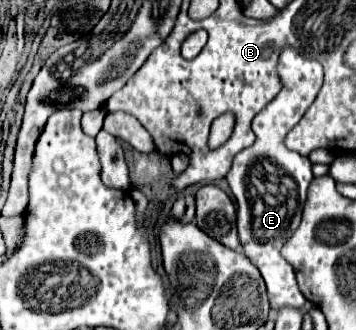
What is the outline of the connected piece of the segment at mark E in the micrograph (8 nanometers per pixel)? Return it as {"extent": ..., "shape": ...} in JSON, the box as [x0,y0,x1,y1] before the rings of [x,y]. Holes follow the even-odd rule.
{"extent":[227,45,323,313],"shape":[[[285,45],[279,55],[277,75],[283,87],[277,93],[277,97],[261,113],[257,113],[257,117],[254,117],[253,131],[257,135],[255,143],[243,149],[233,159],[233,167],[227,173],[227,181],[237,203],[239,239],[245,249],[245,255],[257,265],[257,269],[265,279],[273,313],[285,307],[299,309],[307,301],[297,287],[293,267],[281,255],[281,247],[299,227],[301,211],[307,199],[307,187],[313,179],[313,173],[311,173],[311,161],[307,157],[289,151],[283,141],[285,135],[291,131],[291,127],[303,117],[307,107],[315,101],[323,83],[323,67],[319,61],[303,57],[293,45]],[[253,181],[265,187],[265,191],[259,191],[259,187]],[[269,187],[277,187],[277,191],[267,191]]]}

